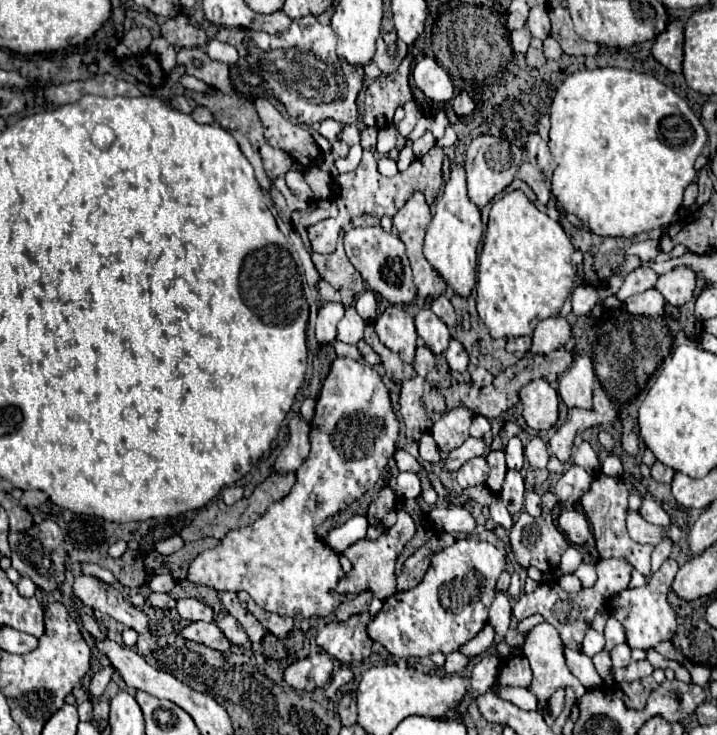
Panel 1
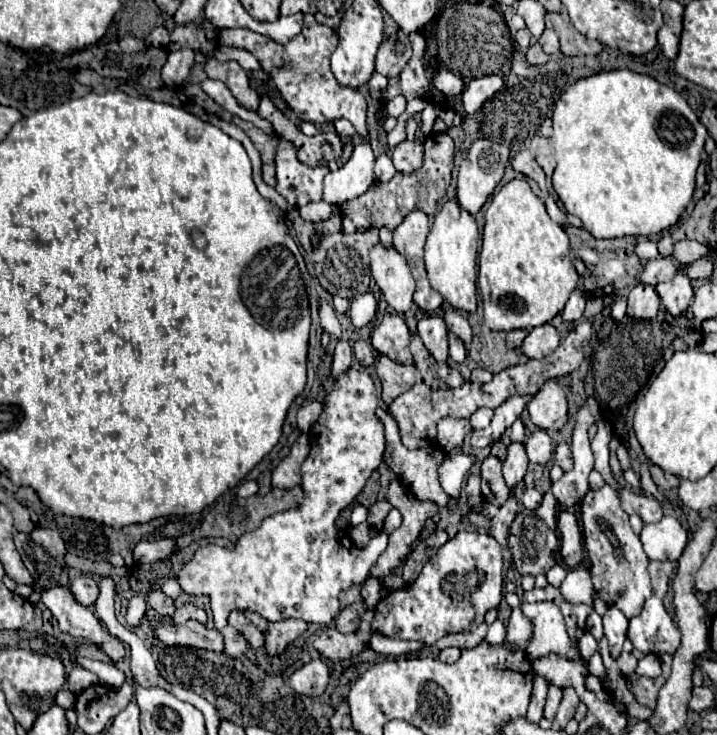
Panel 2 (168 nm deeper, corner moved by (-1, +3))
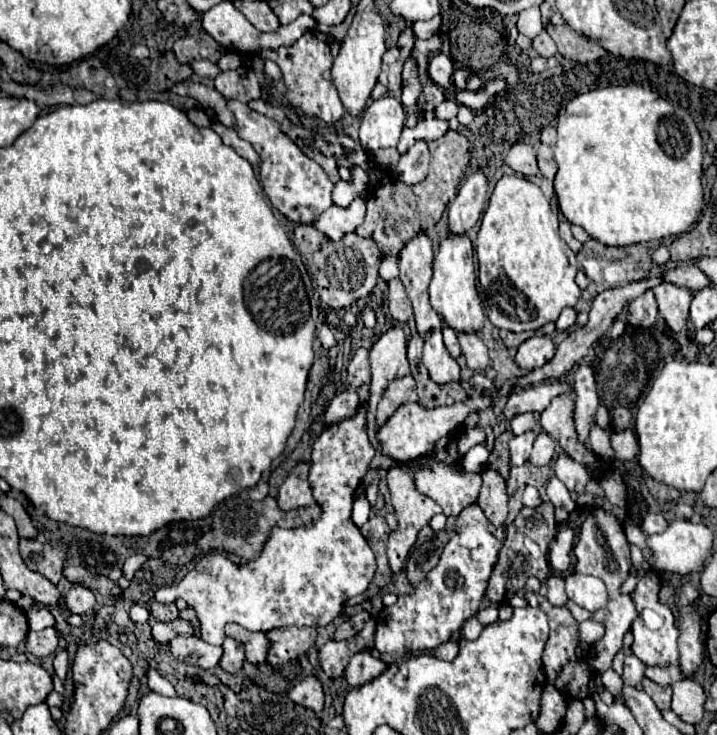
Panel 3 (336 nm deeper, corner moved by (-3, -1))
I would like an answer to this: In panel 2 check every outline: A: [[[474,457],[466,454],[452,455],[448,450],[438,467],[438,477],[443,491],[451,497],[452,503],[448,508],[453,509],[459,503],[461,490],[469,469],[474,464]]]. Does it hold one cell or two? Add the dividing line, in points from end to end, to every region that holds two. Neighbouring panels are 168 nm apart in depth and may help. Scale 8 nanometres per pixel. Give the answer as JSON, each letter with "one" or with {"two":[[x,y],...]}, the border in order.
{"A":"one"}

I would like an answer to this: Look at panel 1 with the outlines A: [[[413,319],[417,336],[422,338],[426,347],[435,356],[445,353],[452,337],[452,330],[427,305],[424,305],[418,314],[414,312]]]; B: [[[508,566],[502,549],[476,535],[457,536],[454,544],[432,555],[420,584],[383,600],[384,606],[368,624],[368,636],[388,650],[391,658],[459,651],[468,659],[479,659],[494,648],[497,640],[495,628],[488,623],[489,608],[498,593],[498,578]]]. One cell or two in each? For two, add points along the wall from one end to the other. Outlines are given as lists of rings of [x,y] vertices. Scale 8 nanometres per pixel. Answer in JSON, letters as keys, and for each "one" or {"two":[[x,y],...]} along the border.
{"A":"one","B":{"two":[[487,623],[472,637],[458,650]]}}

